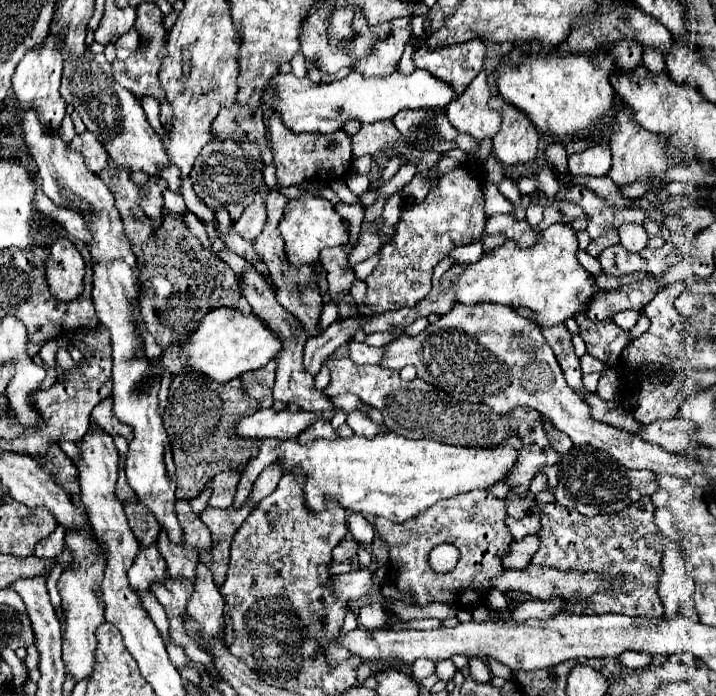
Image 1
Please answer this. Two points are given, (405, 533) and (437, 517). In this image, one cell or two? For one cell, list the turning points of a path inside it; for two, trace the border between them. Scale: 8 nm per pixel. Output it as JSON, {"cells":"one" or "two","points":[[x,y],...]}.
{"cells":"one","points":[[420,522]]}

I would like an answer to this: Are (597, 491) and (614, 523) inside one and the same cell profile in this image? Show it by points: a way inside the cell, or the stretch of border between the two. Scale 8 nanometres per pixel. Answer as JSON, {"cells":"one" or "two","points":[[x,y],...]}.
{"cells":"two","points":[[556,501],[566,508],[575,508],[580,514],[592,517],[615,514],[627,508],[632,502],[637,502],[641,497],[651,497]]}

